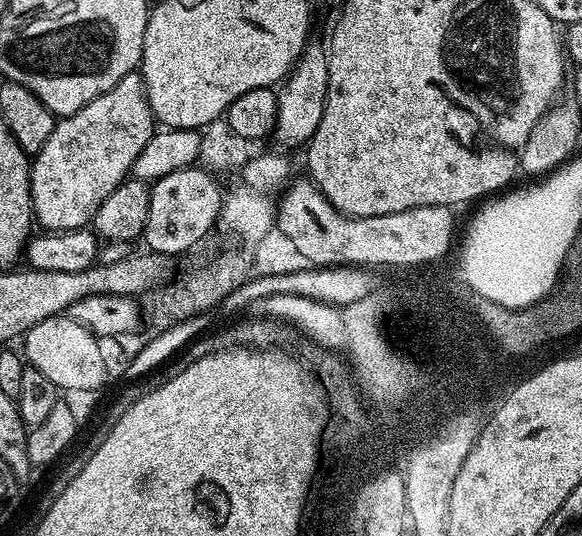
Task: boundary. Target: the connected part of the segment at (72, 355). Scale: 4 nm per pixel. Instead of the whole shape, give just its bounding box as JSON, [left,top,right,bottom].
[23,316,108,392]

